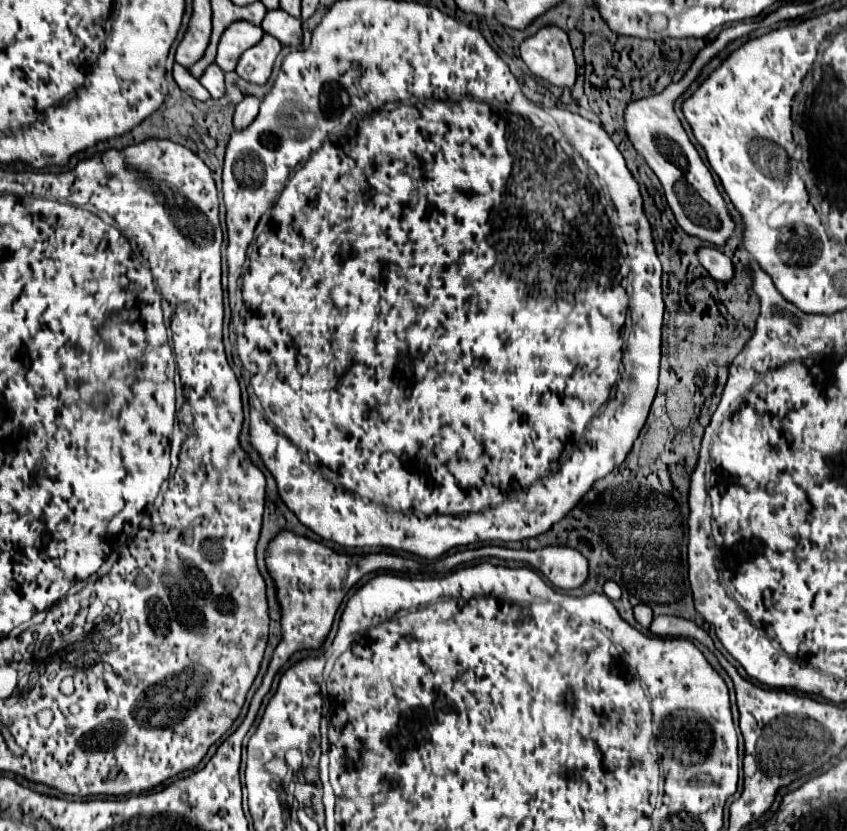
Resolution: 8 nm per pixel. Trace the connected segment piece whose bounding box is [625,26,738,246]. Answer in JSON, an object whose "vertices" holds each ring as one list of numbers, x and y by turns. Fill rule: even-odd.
{"vertices":[[726,27,713,44,705,46,679,82,667,86,661,94,653,94,649,98,631,102,625,110,625,130,629,134,629,140,633,142,635,150,645,158,645,162,651,166,651,170,657,174,657,178,661,180,667,204,673,210,679,226,687,234,697,236,699,240,709,242,713,246,725,246,725,242,733,234,735,222,727,210,723,196,719,194,715,186,715,180,709,168,703,164,697,148,693,146,687,132,683,130,673,106,675,106,675,100,689,90,691,82,701,74,705,64,709,64,723,48,738,37,735,28]]}

